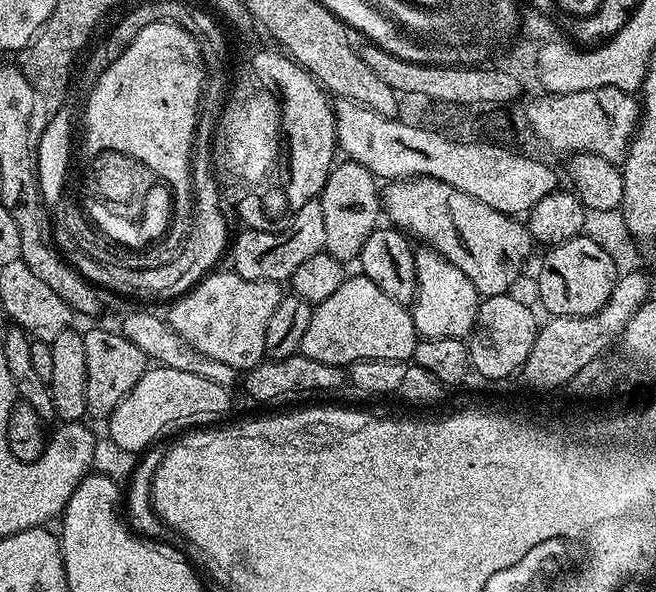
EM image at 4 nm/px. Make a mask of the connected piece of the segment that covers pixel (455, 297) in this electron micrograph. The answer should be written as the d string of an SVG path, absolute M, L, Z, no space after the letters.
M424 246L416 252L416 299L411 305L412 321L423 339L454 338L464 340L472 335L472 327L482 299L474 282L437 252Z

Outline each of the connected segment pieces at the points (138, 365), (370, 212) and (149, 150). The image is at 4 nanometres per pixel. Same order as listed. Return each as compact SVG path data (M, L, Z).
M92 328L83 333L83 338L86 342L87 415L107 418L116 409L118 402L122 402L122 398L126 398L126 394L138 386L138 378L142 378L142 374L148 371L150 361L145 352L138 350L134 342L124 337L123 331Z
M347 158L341 159L326 178L318 199L326 229L324 251L334 258L345 262L355 261L362 246L366 246L366 238L370 238L372 231L381 223L382 192L379 187L376 189L376 184L377 177L366 170L366 166Z
M169 20L150 22L145 26L138 38L106 66L104 72L95 77L88 98L83 106L88 109L88 122L106 122L106 146L100 148L119 148L132 155L143 157L148 164L156 168L161 175L167 176L182 192L188 186L187 156L193 132L196 131L198 117L202 109L199 106L201 92L205 86L206 60L202 55L202 44L197 37L191 36L182 24Z

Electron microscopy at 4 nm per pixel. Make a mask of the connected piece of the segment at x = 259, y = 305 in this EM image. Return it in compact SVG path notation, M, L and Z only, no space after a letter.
M231 270L213 271L204 277L191 292L185 292L166 319L178 335L194 350L226 362L237 370L256 367L265 359L266 322L278 307L282 295L281 285L274 280L247 280Z

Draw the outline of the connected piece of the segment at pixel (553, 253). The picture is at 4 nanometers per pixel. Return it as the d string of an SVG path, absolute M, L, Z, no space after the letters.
M585 234L570 238L561 244L553 244L547 249L544 261L540 264L540 273L536 276L536 292L540 295L540 304L552 316L589 316L608 304L610 294L617 282L614 261L606 250Z

